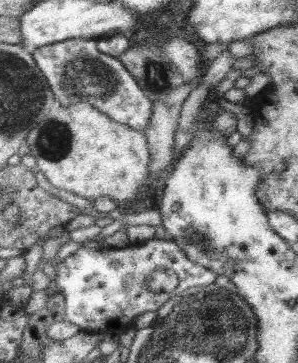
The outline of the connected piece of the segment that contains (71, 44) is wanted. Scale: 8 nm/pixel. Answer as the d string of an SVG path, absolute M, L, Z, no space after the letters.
M72 38L35 48L33 53L61 106L71 108L81 102L91 102L117 122L146 133L154 118L155 101L126 67L126 63L120 57L101 50L98 42L99 39L95 38Z

